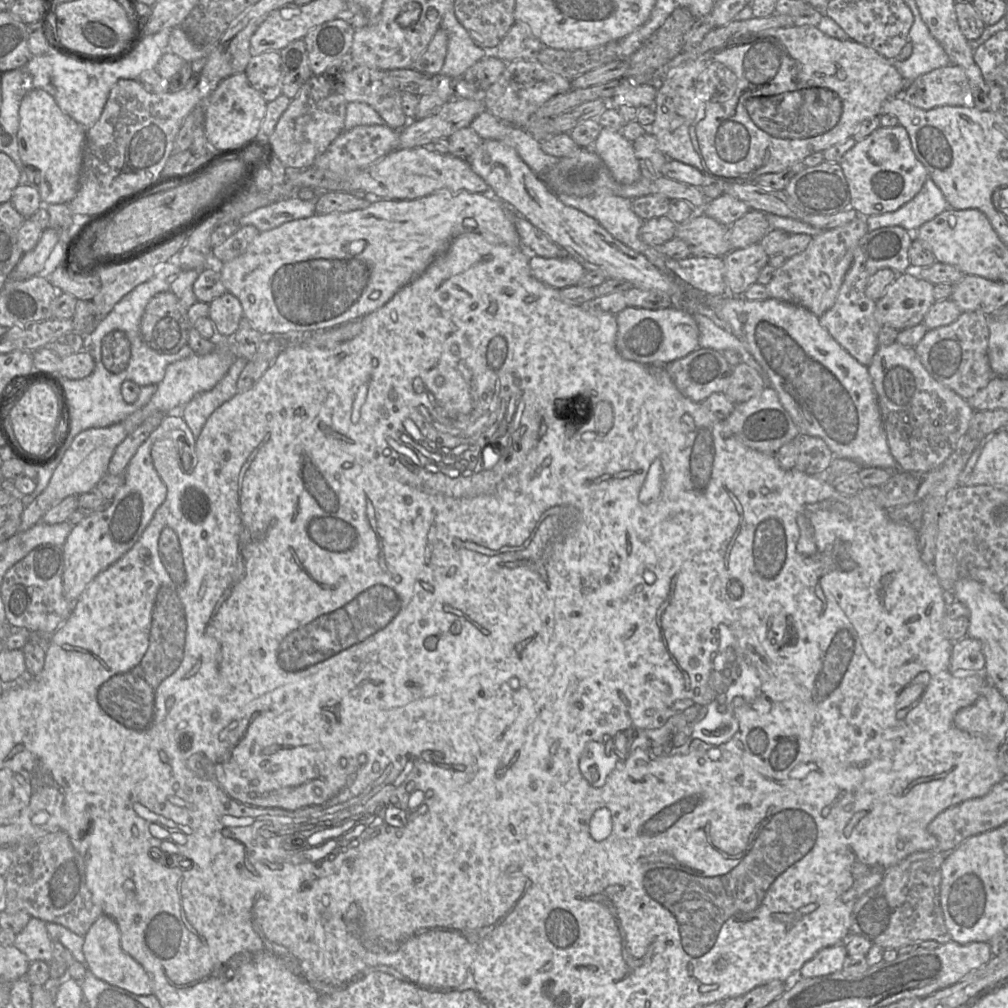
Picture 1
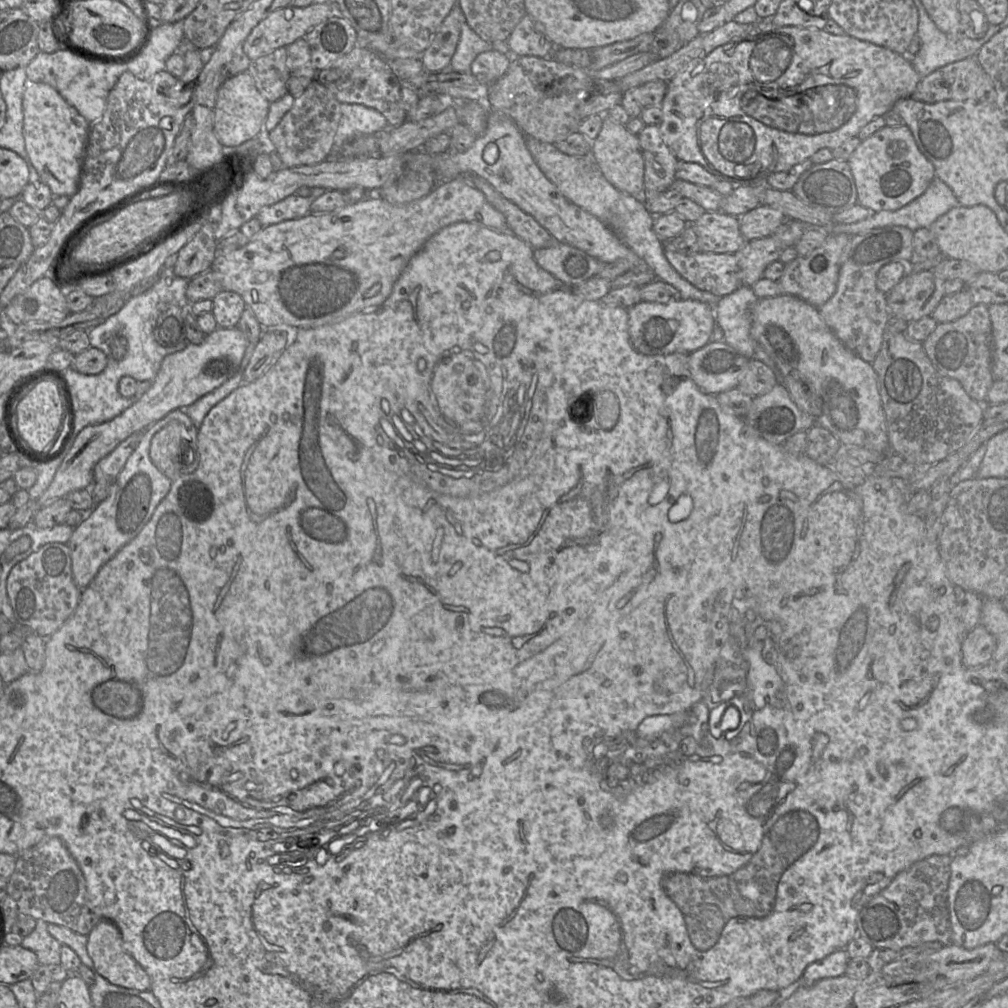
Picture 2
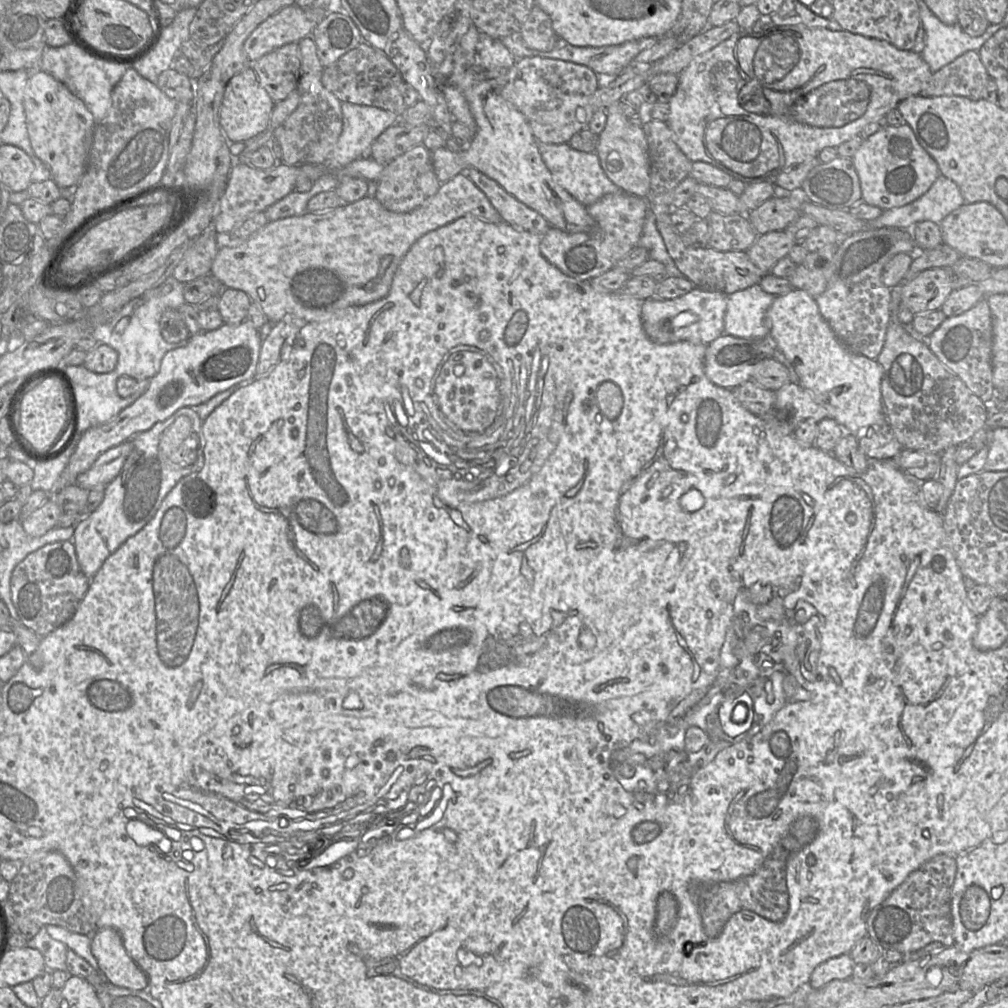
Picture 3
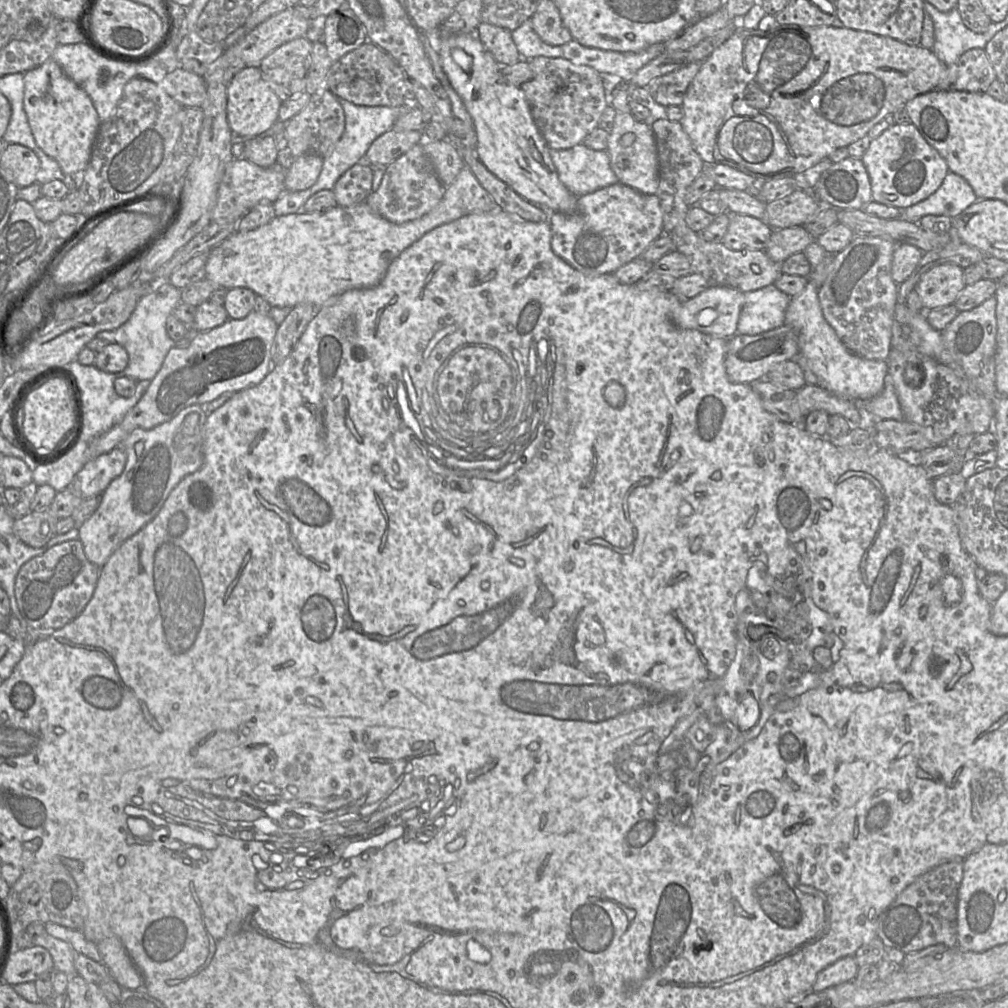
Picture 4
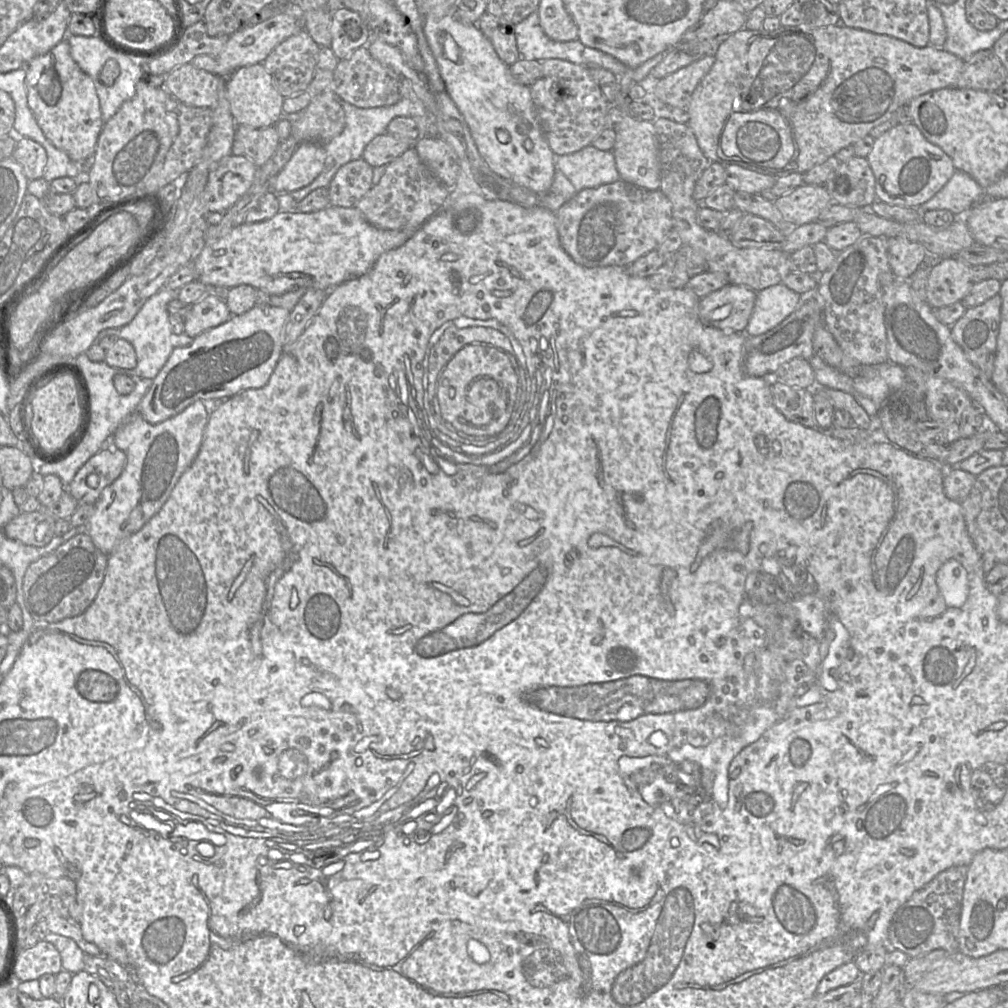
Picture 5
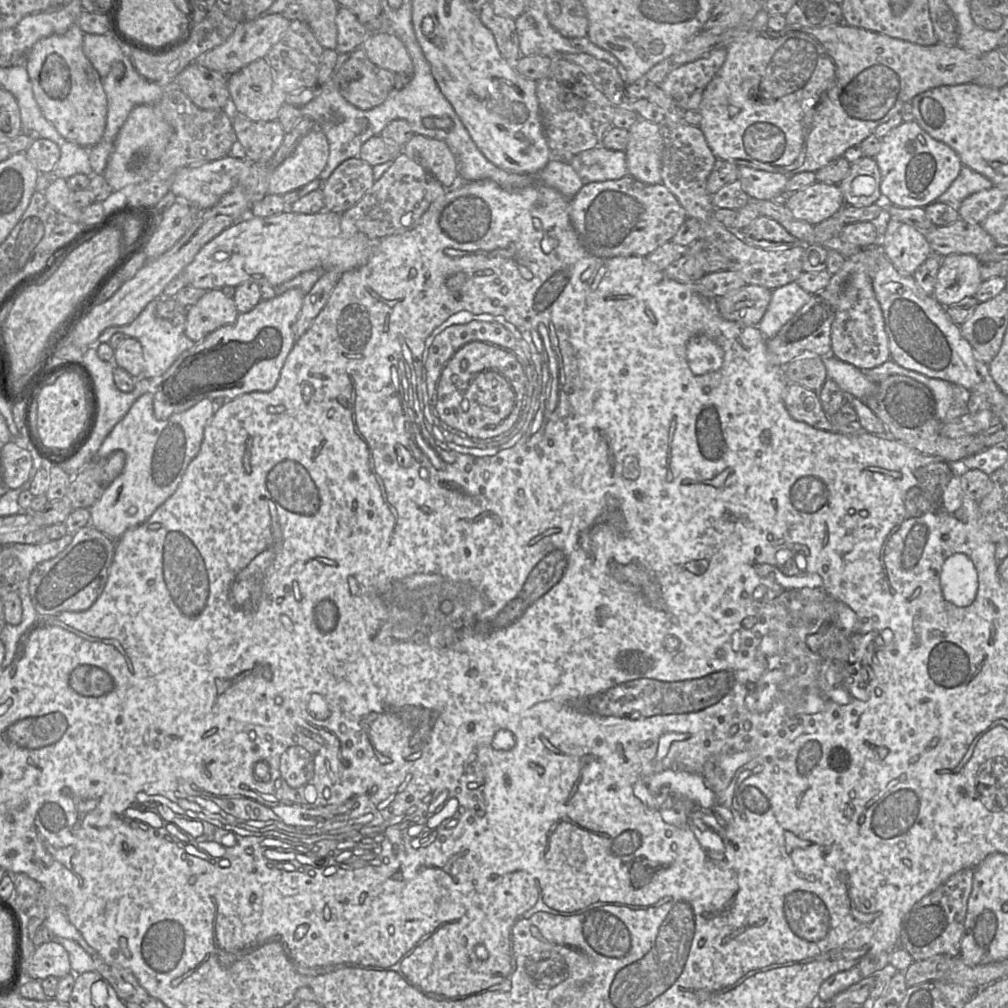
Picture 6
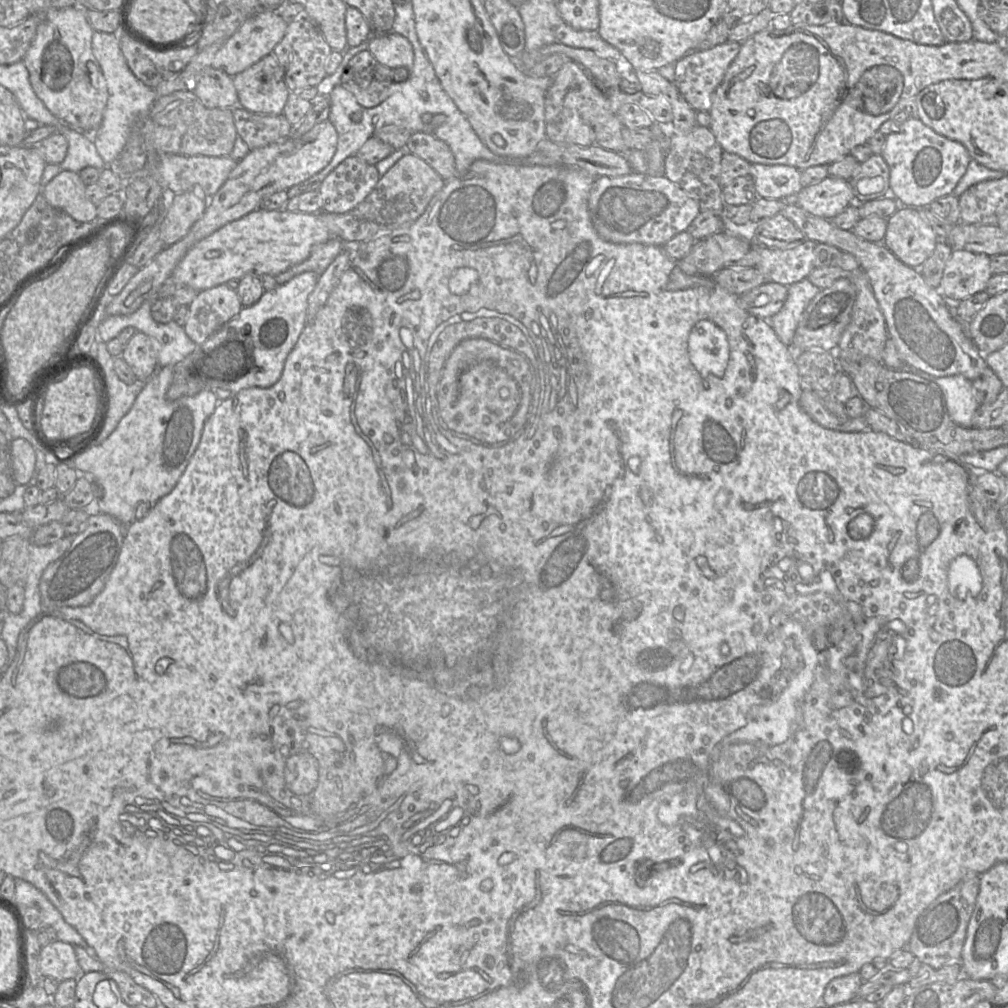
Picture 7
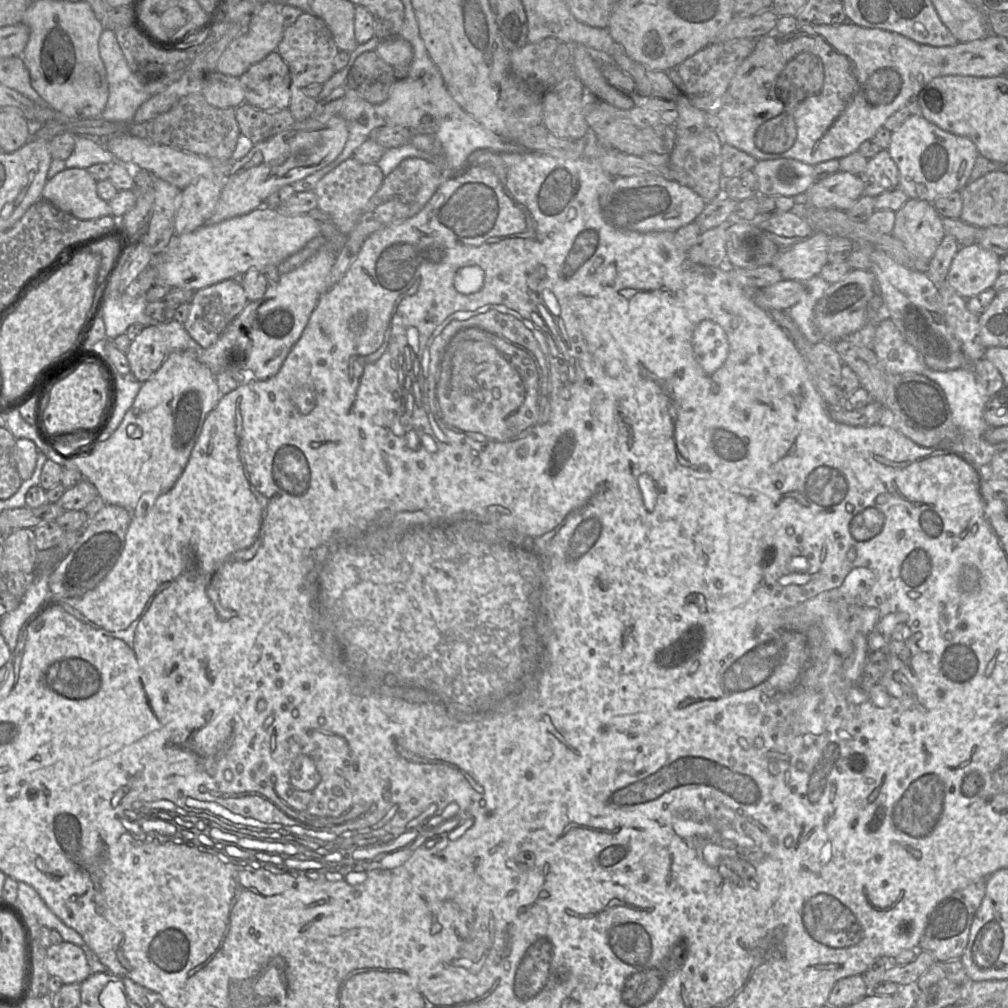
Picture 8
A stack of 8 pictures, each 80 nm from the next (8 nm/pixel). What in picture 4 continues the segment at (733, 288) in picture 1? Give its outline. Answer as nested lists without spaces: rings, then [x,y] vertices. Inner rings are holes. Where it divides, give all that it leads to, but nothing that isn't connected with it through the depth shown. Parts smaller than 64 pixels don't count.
[[[803,226],[773,230],[769,242],[764,249],[768,257],[778,263],[782,263],[791,255],[803,250],[815,238],[809,234]]]

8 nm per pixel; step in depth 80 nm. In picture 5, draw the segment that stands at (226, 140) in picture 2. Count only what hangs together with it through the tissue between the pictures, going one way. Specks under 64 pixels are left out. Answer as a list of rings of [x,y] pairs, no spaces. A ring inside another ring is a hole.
[[[262,63],[238,68],[225,79],[227,99],[236,125],[265,128],[276,125],[281,119],[285,98],[275,88],[270,74]]]

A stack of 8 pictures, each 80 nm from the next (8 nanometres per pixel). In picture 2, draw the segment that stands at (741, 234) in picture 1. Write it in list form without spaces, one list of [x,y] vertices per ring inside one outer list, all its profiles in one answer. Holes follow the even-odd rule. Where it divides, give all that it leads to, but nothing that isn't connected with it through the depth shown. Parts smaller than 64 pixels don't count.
[[[759,205],[739,218],[740,232],[746,242],[771,236],[786,220],[780,211]]]

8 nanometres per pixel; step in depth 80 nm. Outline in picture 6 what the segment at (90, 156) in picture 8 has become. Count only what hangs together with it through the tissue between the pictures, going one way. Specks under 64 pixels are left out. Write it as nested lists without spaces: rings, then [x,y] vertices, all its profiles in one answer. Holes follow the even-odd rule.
[[[58,134],[65,142],[59,146],[61,156],[52,170],[54,178],[67,179],[75,174],[94,174],[89,161],[89,149],[70,142]]]

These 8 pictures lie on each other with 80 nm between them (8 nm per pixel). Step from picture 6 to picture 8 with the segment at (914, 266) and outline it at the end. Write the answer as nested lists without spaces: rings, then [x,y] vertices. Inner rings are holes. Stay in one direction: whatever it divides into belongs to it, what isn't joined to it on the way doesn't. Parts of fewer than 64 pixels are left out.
[[[909,199],[895,212],[891,235],[918,259],[930,260],[946,233],[933,202]]]

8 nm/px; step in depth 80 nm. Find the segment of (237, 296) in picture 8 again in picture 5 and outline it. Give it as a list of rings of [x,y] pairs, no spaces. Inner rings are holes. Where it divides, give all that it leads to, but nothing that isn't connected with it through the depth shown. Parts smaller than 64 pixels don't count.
[[[212,292],[207,293],[199,301],[191,305],[188,316],[185,317],[185,334],[195,338],[202,332],[227,322],[232,316],[225,301],[219,299]]]

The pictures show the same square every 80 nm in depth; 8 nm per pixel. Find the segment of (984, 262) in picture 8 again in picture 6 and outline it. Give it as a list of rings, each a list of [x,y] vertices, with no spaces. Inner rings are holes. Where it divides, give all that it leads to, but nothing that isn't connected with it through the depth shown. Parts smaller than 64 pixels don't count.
[[[950,254],[940,264],[933,297],[949,307],[967,297],[973,297],[982,283],[980,260],[970,254]]]

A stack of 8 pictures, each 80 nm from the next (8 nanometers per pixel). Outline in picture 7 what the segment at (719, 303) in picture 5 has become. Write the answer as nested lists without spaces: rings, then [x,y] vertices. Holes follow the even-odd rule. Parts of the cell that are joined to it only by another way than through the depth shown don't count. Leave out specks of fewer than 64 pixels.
[[[766,282],[738,296],[741,307],[759,319],[770,319],[784,305],[788,287],[779,283]]]

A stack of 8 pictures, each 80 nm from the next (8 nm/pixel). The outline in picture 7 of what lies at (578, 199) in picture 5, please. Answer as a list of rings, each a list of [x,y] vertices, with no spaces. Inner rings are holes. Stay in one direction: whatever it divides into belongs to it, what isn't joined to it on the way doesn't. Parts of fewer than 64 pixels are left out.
[[[632,171],[618,177],[597,177],[588,197],[588,210],[597,234],[614,244],[641,243],[663,246],[672,237],[686,231],[700,207],[676,183],[663,176]]]

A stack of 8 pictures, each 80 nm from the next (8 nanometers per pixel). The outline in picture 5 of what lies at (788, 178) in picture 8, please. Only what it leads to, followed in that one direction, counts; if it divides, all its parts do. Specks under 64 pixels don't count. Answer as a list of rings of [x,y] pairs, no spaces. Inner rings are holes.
[[[725,165],[726,185],[736,192],[749,194],[769,194],[777,178],[744,169],[736,165]]]

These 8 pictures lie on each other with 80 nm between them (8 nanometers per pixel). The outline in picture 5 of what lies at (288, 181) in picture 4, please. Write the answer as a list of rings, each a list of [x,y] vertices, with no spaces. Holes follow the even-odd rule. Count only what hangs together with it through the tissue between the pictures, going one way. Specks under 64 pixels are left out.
[[[300,143],[287,164],[273,178],[271,191],[288,193],[310,185],[322,172],[325,159],[324,144]]]

